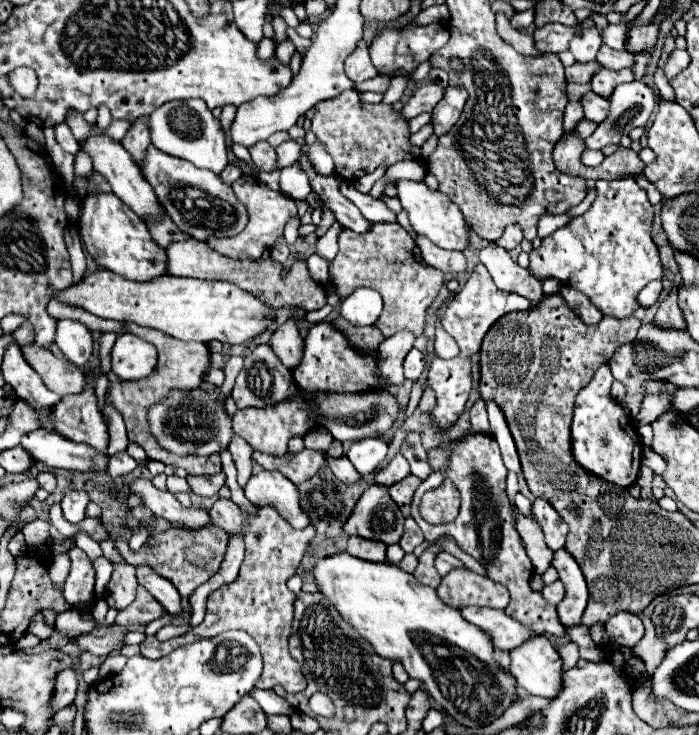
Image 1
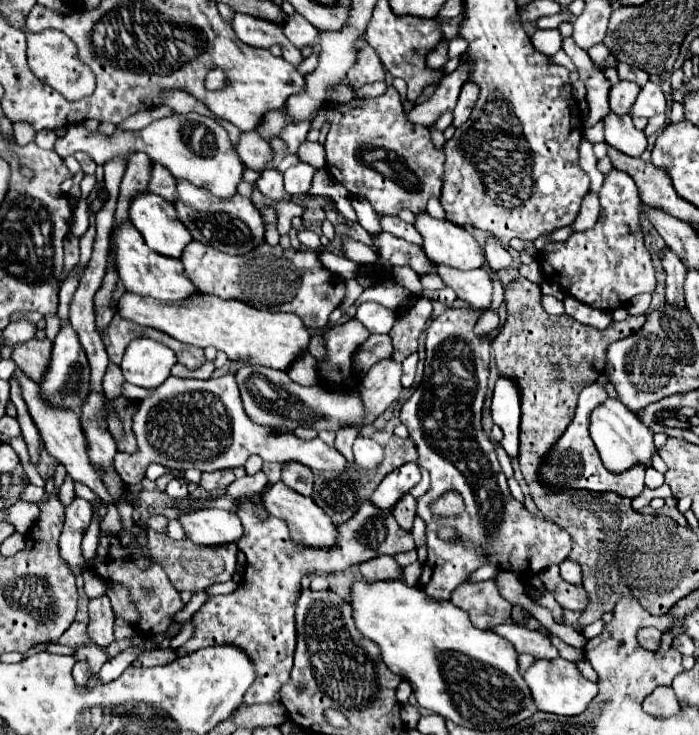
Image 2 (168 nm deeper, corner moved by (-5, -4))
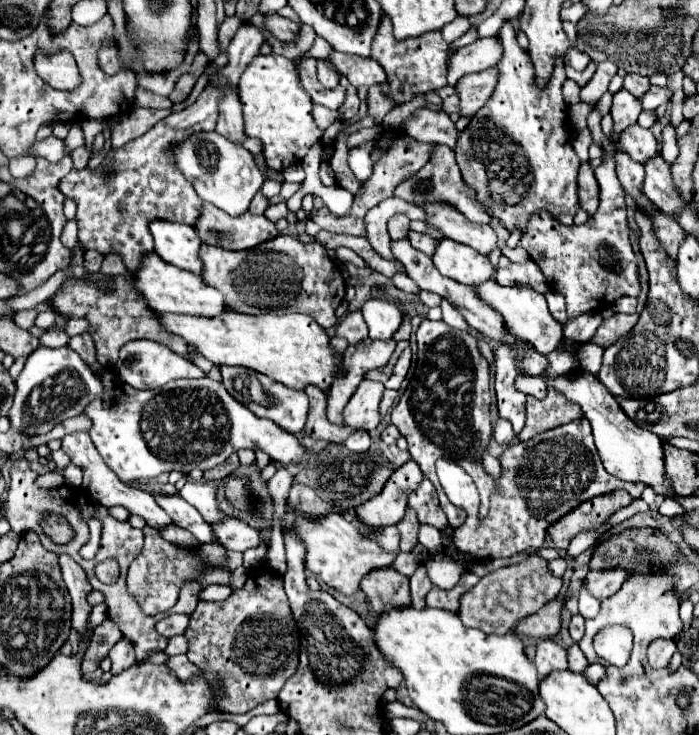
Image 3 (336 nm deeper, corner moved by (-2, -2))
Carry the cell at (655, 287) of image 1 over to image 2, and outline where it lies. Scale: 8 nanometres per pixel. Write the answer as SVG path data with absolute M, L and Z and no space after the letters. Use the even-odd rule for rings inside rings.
M640 294L640 296L634 296L634 300L630 300L626 304L628 312L630 314L646 314L648 308L650 308L650 300L652 300L652 294Z

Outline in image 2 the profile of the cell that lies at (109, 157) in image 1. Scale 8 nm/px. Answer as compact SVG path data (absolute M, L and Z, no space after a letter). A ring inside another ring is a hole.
M138 192L130 200L130 222L134 222L146 244L158 254L180 258L182 248L192 240L188 228L178 220L174 206L150 192Z

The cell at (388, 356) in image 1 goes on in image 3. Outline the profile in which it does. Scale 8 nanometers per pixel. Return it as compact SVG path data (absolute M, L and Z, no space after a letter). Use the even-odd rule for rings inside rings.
M363 380L343 410L345 426L363 428L363 430L377 428L381 422L379 402L383 390L385 386L381 382Z

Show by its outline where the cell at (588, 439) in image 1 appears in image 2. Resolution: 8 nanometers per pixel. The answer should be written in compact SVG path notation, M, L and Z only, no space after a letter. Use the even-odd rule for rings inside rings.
M594 382L586 386L578 398L578 408L572 424L566 428L558 444L554 446L554 452L546 456L546 464L542 464L542 476L548 484L554 484L558 488L582 488L582 490L592 490L592 492L616 492L626 498L636 498L642 488L644 488L644 466L636 464L620 474L608 472L604 464L598 458L598 450L594 448L594 442L588 436L588 424L590 424L590 412L602 404L608 398L604 386L600 382Z

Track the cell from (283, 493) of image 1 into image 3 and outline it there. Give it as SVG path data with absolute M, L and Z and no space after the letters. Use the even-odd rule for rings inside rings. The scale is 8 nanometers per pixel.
M291 510L295 518L299 518L299 536L303 538L307 546L307 558L305 566L313 574L317 574L327 586L335 588L337 592L345 596L353 596L359 590L359 584L363 576L367 576L373 570L381 568L391 568L393 560L397 558L399 552L387 552L383 550L377 542L365 538L355 522L343 520L339 514L327 514L321 520L307 520L295 510Z

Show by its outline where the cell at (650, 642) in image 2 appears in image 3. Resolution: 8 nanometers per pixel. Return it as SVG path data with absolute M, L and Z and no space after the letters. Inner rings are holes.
M653 640L647 650L647 660L651 668L667 668L671 656L677 652L677 644L673 640Z

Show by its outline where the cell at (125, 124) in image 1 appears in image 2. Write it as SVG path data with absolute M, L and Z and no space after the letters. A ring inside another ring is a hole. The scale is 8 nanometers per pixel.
M174 112L166 118L150 122L142 130L116 128L112 136L106 136L98 130L90 132L84 124L74 124L62 138L58 138L54 150L62 158L82 150L90 154L98 166L104 166L108 160L118 156L126 156L132 152L146 152L154 162L166 166L174 178L186 178L192 184L214 192L214 196L218 198L230 198L236 192L236 186L242 180L242 172L246 168L238 158L238 154L234 152L228 132L214 118L202 116L198 112L190 114Z

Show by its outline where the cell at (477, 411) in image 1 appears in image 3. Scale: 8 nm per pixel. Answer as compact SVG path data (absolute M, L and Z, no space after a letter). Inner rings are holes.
M499 418L493 428L493 438L500 445L507 445L514 437L515 435L511 423L506 419Z

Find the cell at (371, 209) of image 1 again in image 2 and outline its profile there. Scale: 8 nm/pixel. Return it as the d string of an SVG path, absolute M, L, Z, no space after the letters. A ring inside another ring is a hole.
M380 216L380 226L384 232L390 232L398 238L404 238L406 242L422 246L422 236L418 234L418 230L412 224L402 222L398 216Z

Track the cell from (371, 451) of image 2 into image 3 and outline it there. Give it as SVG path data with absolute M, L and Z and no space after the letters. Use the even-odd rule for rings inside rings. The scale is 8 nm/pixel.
M355 430L347 440L345 446L351 452L367 452L369 450L369 434L365 430Z

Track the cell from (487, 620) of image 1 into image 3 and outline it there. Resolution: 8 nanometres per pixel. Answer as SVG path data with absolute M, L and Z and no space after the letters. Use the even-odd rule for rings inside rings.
M553 640L537 642L537 656L535 666L539 672L539 678L547 678L555 670L567 670L567 650L561 648Z

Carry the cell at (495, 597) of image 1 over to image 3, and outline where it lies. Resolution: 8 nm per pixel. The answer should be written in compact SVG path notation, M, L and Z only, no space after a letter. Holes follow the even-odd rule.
M537 554L521 560L519 564L495 570L479 580L479 584L461 598L459 618L465 626L477 628L487 634L511 634L519 620L539 610L545 602L555 598L563 580L549 572L547 560Z

